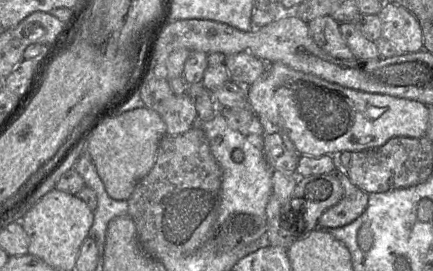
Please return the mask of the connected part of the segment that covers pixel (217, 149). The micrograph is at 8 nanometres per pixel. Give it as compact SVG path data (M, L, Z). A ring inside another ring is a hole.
M221 113L215 114L209 120L201 120L197 116L194 128L201 129L206 135L210 151L222 171L220 227L233 213L246 213L255 218L265 217L268 202L273 194L272 173L274 170L268 164L263 149L257 148L247 136L232 129Z

